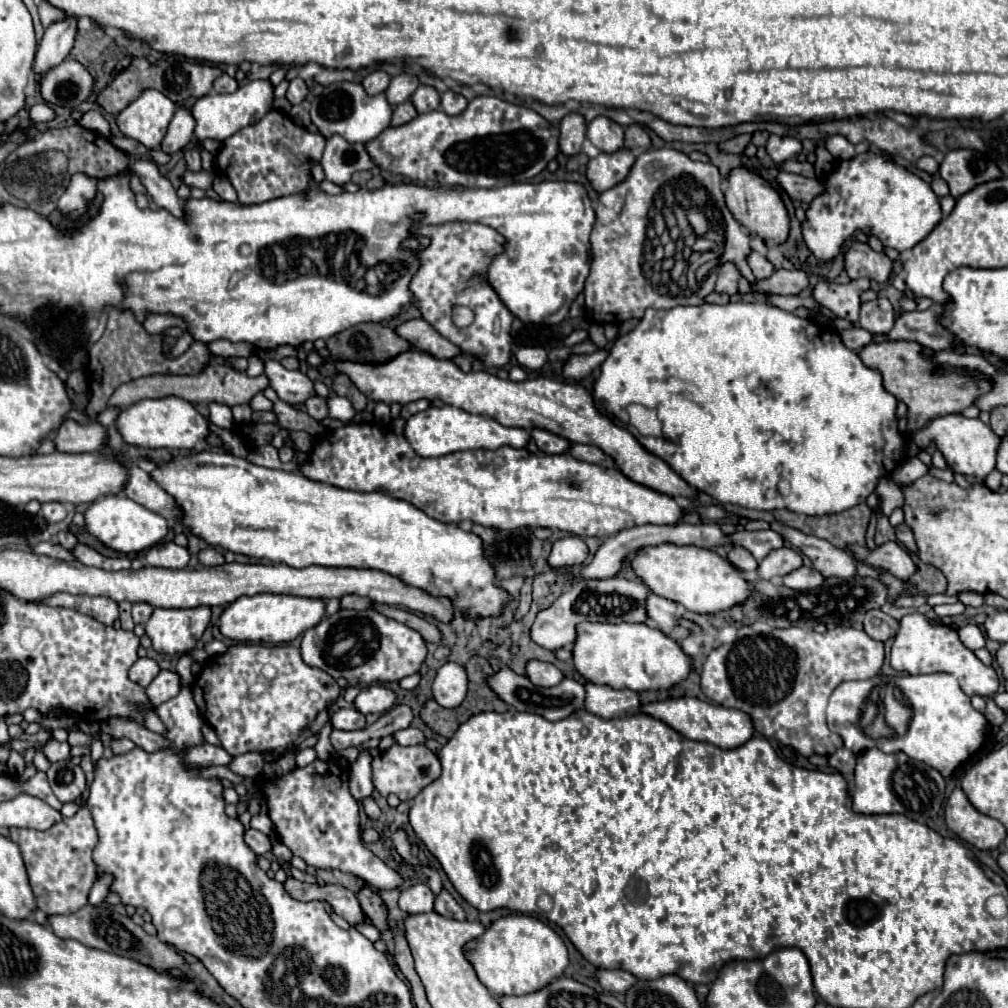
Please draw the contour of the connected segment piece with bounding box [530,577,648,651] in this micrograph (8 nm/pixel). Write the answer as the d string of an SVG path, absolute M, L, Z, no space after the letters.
M622 577L612 579L582 579L576 581L566 593L562 593L548 609L542 609L532 627L530 637L534 643L538 643L544 649L556 651L564 645L574 643L576 637L576 623L582 621L602 621L602 623L642 623L646 619L644 613L644 599L648 595L648 587L640 581L626 581Z

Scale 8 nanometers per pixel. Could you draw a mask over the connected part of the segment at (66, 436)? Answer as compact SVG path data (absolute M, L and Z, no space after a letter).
M64 421L54 437L54 445L62 453L94 453L104 443L106 443L104 427L100 427L94 421L86 427L74 421Z

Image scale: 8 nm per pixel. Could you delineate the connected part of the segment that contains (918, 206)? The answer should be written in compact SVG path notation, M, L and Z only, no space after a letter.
M868 151L838 161L834 171L830 171L822 183L824 191L810 201L806 221L802 223L802 235L810 253L822 263L840 255L844 243L856 231L878 237L884 247L906 251L926 239L942 219L940 201L932 187L882 153Z

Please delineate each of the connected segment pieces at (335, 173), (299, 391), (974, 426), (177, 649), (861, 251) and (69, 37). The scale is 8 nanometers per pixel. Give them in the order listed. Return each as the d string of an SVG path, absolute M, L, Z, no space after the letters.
M334 135L326 141L322 169L328 181L336 185L350 183L352 173L370 169L374 163L370 161L362 143L348 143L342 137Z
M274 359L264 361L264 375L268 377L270 387L288 405L304 403L310 395L314 395L312 381L302 371L290 371Z
M946 415L936 417L934 421L928 421L916 435L914 443L922 449L930 447L930 443L936 445L936 449L944 455L948 467L954 473L984 479L994 467L996 467L996 447L998 447L998 435L984 425L980 419L968 419L962 415Z
M210 607L154 609L146 633L158 653L186 653L202 637L210 623Z
M854 241L852 247L844 253L846 269L850 279L866 277L876 283L888 283L892 275L892 261L884 253L872 251L868 245Z
M66 17L64 21L50 25L38 45L32 71L36 75L46 75L50 69L54 69L54 65L60 65L70 53L74 37L76 37L76 19Z

